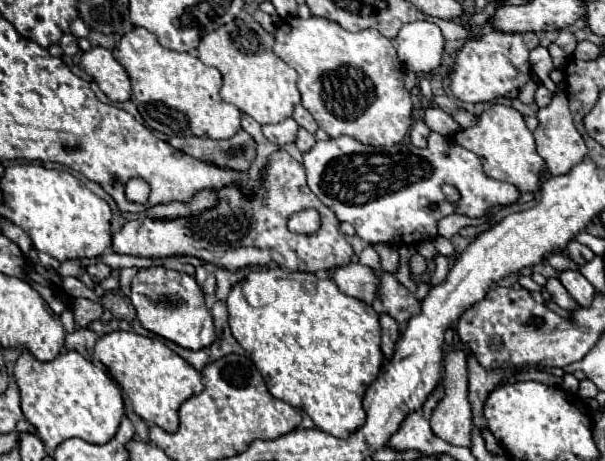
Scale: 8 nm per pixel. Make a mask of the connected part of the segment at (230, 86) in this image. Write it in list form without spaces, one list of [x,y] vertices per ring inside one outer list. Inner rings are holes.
[[[252,17],[234,19],[232,23],[222,25],[220,29],[204,35],[198,45],[198,59],[222,73],[222,99],[236,105],[242,113],[254,117],[260,125],[288,119],[294,105],[300,103],[300,93],[296,89],[298,73],[276,57],[272,47],[274,37]]]

